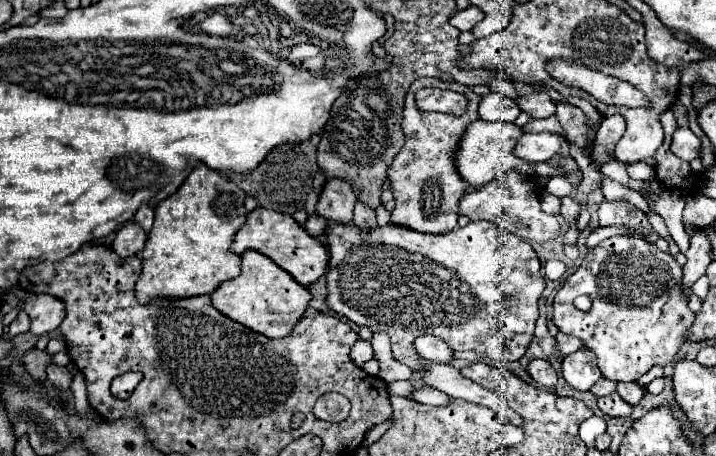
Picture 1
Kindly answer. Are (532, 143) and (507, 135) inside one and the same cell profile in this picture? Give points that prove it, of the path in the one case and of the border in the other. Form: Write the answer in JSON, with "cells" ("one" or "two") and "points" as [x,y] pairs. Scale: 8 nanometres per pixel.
{"cells":"two","points":[[523,133],[523,136],[514,146],[514,156],[531,163],[549,162]]}

